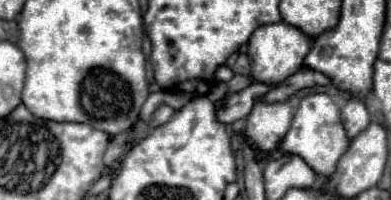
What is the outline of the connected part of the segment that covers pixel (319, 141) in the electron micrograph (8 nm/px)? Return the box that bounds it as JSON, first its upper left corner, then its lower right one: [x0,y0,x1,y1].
[279,94,351,178]

